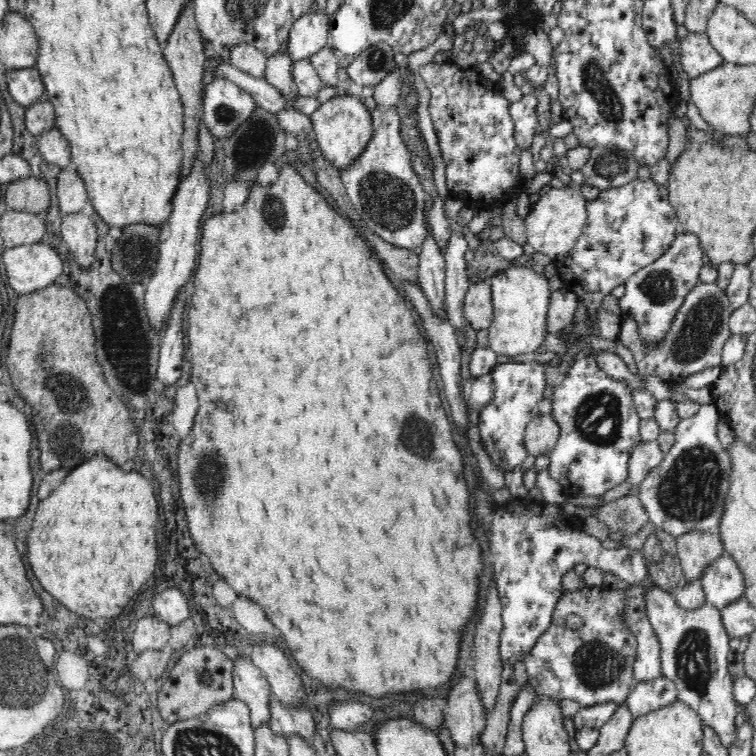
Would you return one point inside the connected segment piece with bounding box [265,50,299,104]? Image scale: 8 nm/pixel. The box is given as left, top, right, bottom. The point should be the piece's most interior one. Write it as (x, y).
(278, 73)

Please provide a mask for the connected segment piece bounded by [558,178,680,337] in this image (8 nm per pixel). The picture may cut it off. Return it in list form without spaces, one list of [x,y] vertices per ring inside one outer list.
[[[636,178],[623,186],[601,191],[597,199],[587,201],[586,210],[587,220],[582,234],[578,237],[572,250],[569,250],[566,256],[561,259],[558,274],[564,282],[562,288],[576,293],[579,302],[582,302],[588,311],[589,319],[592,322],[591,336],[600,337],[596,314],[598,314],[598,310],[602,310],[604,296],[611,294],[610,292],[616,286],[625,284],[632,274],[648,266],[665,249],[670,248],[672,241],[680,231],[679,218],[675,208],[670,204],[667,187],[654,183],[651,178],[645,181]]]

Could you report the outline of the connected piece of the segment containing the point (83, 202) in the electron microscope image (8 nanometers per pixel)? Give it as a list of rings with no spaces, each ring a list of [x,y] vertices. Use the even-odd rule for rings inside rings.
[[[73,167],[61,168],[58,173],[57,197],[59,198],[61,214],[89,209],[87,190],[83,178]]]

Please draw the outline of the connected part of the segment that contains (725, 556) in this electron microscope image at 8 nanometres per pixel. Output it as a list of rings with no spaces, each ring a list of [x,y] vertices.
[[[726,551],[704,569],[700,579],[706,603],[720,610],[745,594],[742,571]]]

